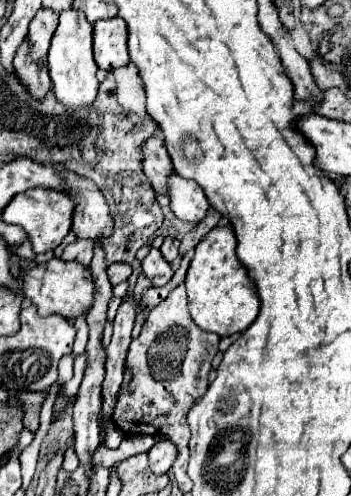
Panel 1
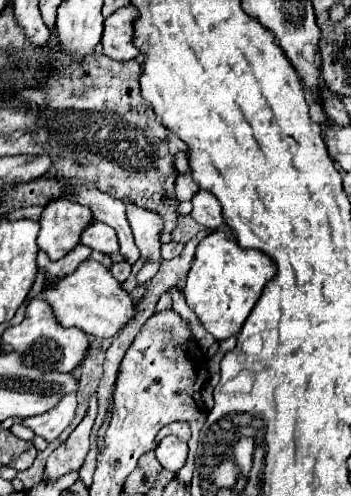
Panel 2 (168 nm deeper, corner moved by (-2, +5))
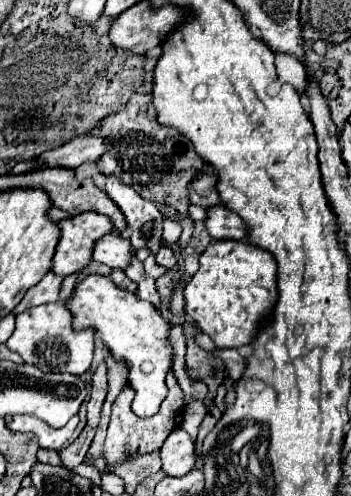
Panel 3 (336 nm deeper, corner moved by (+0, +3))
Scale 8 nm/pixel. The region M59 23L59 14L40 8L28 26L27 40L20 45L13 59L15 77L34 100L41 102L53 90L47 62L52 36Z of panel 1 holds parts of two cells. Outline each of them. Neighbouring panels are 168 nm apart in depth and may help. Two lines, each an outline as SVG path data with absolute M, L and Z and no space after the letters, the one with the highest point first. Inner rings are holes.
M40 8L29 23L27 34L29 56L38 66L44 66L47 62L49 46L58 23L59 14L44 8Z
M24 40L17 50L13 59L15 77L23 85L25 91L29 93L34 100L41 102L46 98L46 94L53 90L50 80L48 66L38 66L29 56L29 43Z

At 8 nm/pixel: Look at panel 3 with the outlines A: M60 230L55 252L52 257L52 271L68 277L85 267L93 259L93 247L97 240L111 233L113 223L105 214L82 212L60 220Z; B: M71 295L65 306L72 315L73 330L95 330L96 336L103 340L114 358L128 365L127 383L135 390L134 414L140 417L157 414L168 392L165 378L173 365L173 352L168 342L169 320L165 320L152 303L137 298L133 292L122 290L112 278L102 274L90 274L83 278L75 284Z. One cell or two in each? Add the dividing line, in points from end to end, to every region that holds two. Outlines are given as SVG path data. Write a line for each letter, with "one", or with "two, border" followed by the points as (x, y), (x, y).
A: one
B: one

